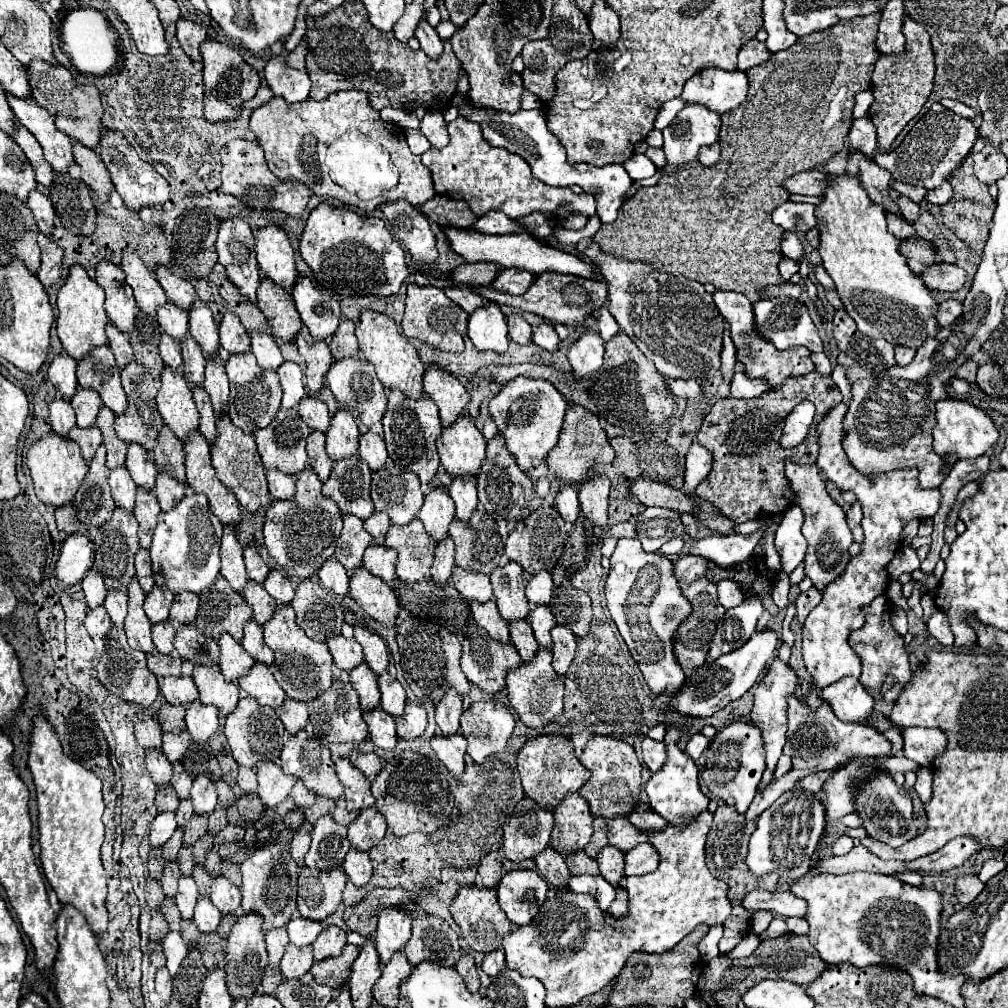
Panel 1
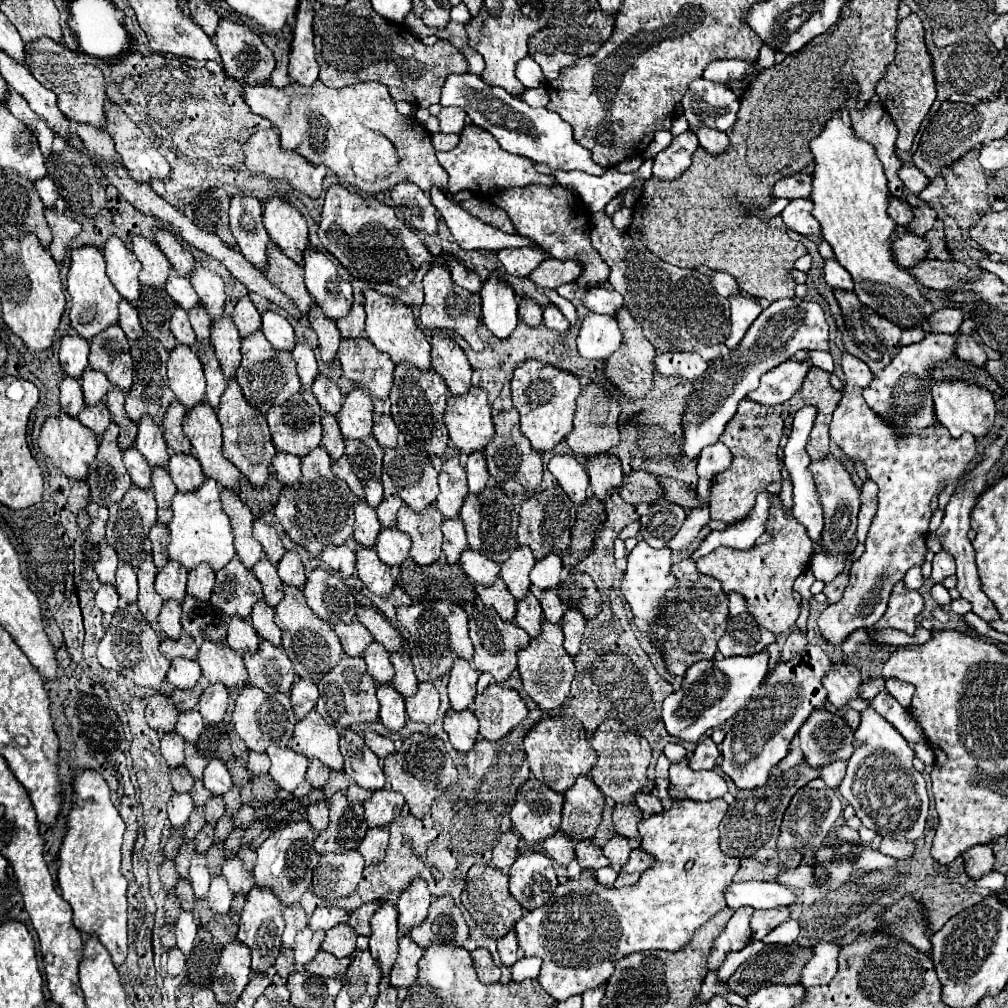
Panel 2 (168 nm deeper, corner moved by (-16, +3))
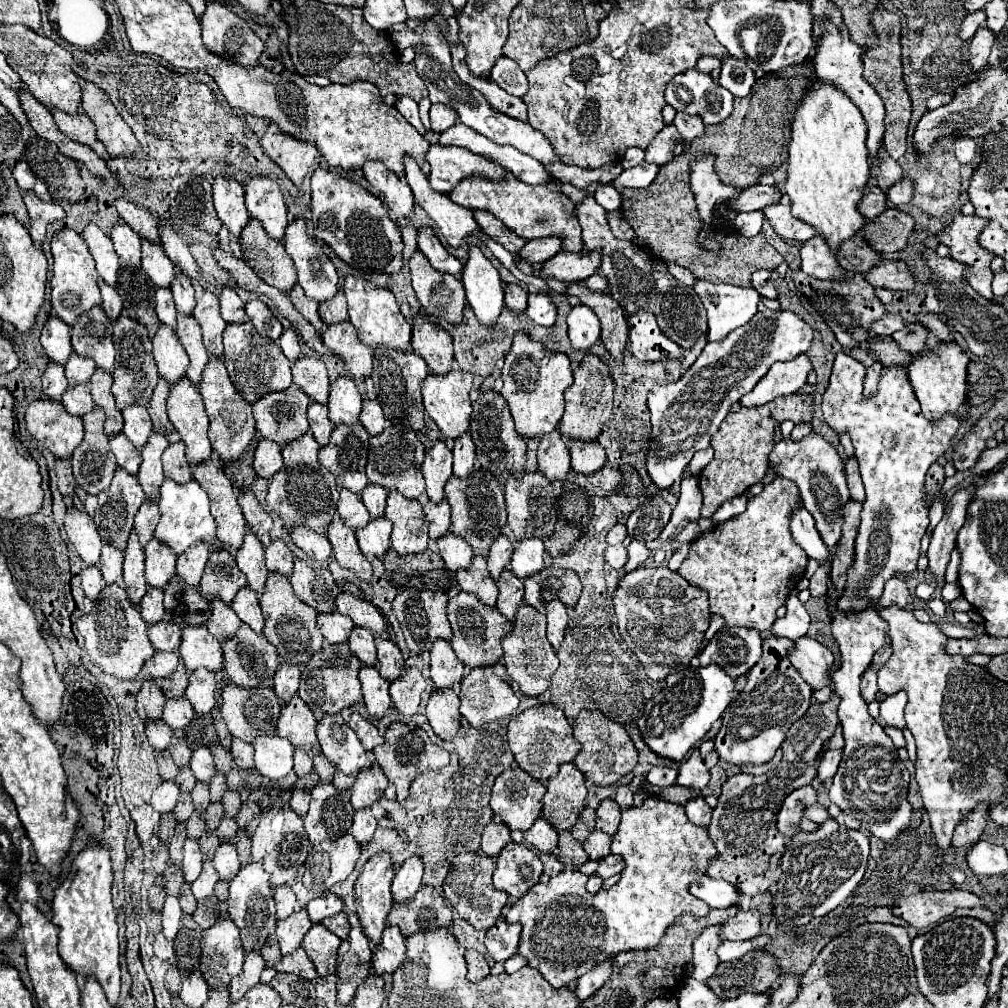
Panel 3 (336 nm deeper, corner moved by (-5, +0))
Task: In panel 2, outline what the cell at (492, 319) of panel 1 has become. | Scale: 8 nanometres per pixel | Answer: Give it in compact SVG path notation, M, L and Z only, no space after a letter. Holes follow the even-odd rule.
M490 274L490 278L484 282L480 298L482 322L486 328L498 338L508 338L518 324L518 304L514 290L508 284L502 284L496 274Z

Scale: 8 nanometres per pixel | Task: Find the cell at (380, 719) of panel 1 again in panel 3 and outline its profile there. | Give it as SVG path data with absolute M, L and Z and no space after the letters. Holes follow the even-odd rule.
M363 665L359 669L359 681L361 681L363 701L365 701L369 715L373 715L373 717L385 715L385 711L391 707L389 683L379 675L377 667Z

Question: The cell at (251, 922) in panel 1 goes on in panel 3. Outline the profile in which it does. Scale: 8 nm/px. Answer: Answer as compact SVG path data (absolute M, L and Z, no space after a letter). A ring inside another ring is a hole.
M251 861L239 869L229 885L229 917L241 929L241 941L245 951L259 949L267 941L269 931L275 929L275 903L273 889L269 887L269 873L263 869L263 863Z

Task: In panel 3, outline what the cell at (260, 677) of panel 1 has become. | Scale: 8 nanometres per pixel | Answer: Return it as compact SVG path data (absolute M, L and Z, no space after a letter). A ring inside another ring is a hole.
M241 625L237 629L237 635L223 639L221 641L223 647L223 663L225 663L225 671L229 675L229 679L243 687L273 687L273 673L279 665L279 657L277 657L277 649L265 639L263 633L255 633L251 627Z

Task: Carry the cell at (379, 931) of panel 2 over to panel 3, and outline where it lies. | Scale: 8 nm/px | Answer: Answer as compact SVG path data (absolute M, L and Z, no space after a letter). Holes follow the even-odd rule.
M389 853L373 855L359 873L355 881L355 907L363 927L363 933L373 943L381 941L387 915L393 905L391 881L395 869L389 859Z

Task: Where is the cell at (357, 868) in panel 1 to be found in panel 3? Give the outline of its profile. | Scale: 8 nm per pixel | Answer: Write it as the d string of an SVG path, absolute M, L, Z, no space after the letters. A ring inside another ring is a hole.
M365 807L365 809L361 809L361 811L355 811L351 833L353 833L353 837L355 837L359 843L367 843L367 841L373 837L375 829L377 829L377 821L375 821L375 817L371 815L371 807Z

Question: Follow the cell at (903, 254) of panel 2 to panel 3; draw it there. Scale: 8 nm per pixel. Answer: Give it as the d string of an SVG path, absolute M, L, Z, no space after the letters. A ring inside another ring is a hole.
M857 233L853 239L841 243L841 251L837 251L837 261L845 271L865 273L881 261L881 255L877 255L873 247L865 243L861 233Z

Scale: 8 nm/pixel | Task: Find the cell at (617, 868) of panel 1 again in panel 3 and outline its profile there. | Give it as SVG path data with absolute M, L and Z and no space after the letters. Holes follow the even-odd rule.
M597 829L591 831L589 837L583 841L583 847L585 847L589 859L593 859L593 861L599 861L599 859L607 857L611 853L609 845L611 845L611 837L603 831L597 831Z

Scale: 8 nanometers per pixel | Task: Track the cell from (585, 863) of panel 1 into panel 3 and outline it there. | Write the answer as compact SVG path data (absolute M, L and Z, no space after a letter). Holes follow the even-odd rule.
M563 831L559 833L559 845L557 845L557 855L563 863L585 863L589 861L589 857L585 855L585 849L579 841L575 841L571 837L569 831Z

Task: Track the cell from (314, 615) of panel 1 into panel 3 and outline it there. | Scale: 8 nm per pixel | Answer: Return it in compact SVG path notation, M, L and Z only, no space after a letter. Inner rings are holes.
M295 559L289 581L295 595L315 611L319 613L335 611L335 597L339 595L339 587L329 569L313 569L305 561Z

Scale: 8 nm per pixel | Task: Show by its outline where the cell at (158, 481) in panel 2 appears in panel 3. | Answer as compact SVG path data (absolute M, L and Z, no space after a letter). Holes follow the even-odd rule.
M151 431L149 443L143 447L143 463L139 467L137 479L149 499L159 497L159 487L165 479L161 469L161 455L167 447L169 447L169 439L165 437L165 433L159 431Z

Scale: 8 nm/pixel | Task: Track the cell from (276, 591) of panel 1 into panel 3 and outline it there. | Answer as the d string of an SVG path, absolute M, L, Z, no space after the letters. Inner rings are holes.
M271 539L271 543L265 547L265 563L269 571L291 575L293 555L281 539Z

